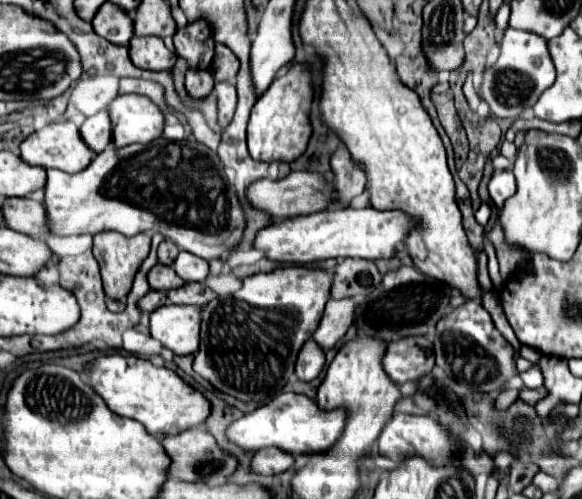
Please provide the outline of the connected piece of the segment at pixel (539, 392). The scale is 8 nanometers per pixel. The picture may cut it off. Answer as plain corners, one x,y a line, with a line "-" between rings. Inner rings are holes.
523,387
521,389
521,393
519,393
519,397
527,403
527,405
535,405
539,399
543,399
547,395
547,391
545,391
545,387
541,387
541,389
527,389
527,387

